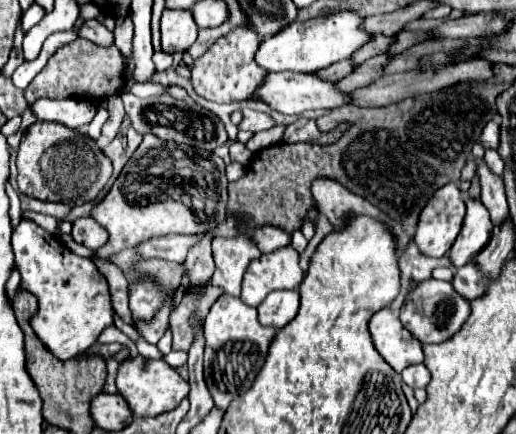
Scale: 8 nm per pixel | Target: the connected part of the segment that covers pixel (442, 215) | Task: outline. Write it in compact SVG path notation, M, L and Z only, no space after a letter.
M446 184L434 192L416 226L414 242L420 252L432 258L444 256L462 228L464 212L464 196L456 184Z

